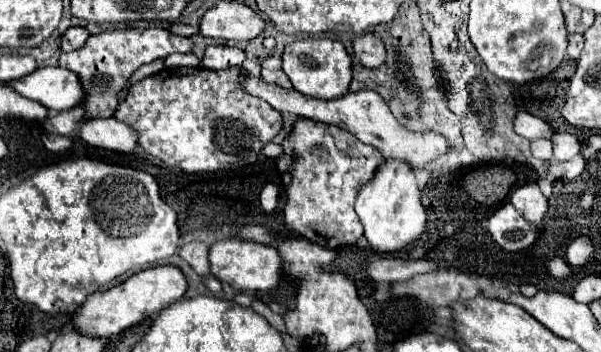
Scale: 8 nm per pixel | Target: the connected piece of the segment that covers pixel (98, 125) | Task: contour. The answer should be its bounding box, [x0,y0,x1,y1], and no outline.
[80,118,136,152]

